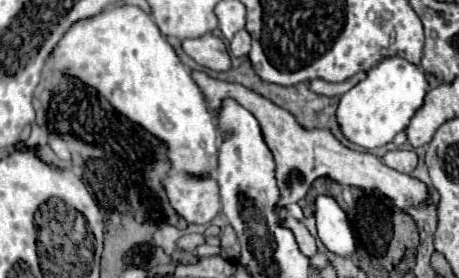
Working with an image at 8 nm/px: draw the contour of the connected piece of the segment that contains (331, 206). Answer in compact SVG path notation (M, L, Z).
M327 195L317 197L315 205L317 205L315 211L317 233L327 251L339 257L351 257L355 253L355 243L345 211L339 207L339 203L333 197Z

